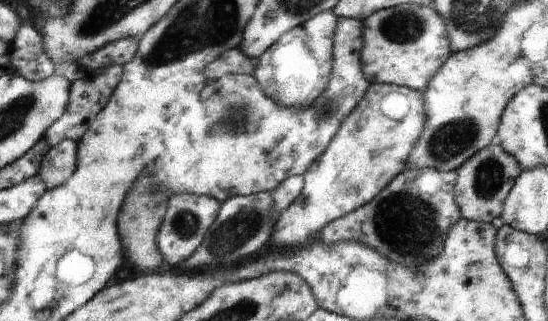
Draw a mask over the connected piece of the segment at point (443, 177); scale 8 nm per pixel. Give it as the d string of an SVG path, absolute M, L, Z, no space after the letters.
M406 168L367 205L325 225L319 239L328 244L345 240L363 242L401 266L423 269L443 252L452 225L462 217L455 198L457 178L455 170Z

